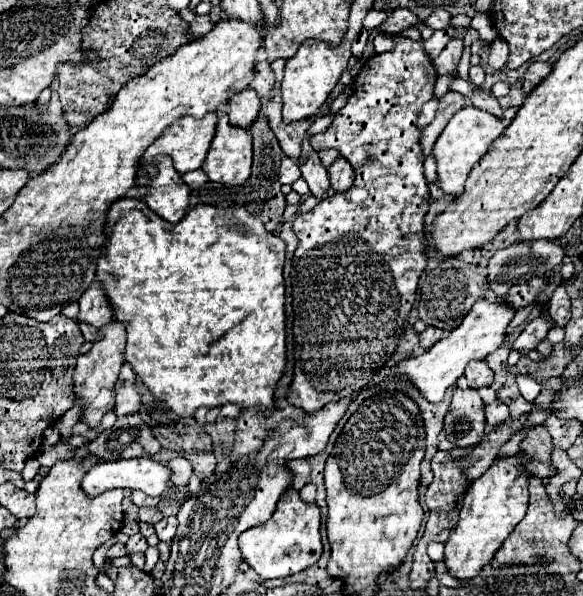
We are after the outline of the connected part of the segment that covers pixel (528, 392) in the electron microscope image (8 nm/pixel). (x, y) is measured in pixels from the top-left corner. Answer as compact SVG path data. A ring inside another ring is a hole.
M516 375L516 384L521 395L531 403L535 401L541 391L541 385L539 383L524 375Z

